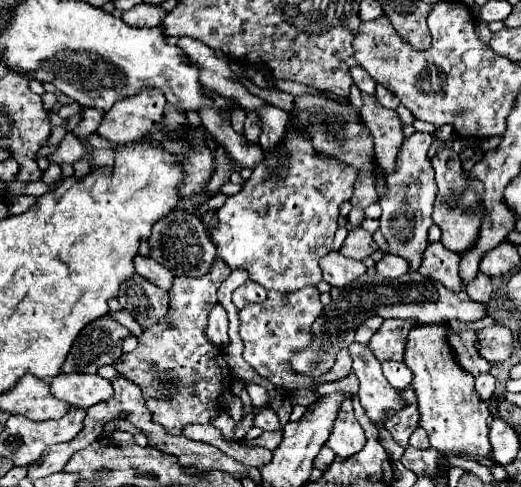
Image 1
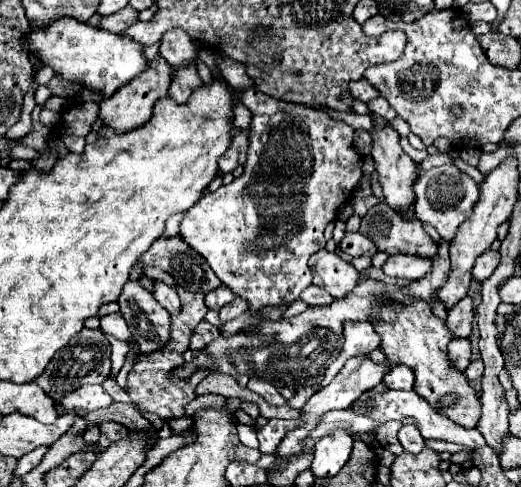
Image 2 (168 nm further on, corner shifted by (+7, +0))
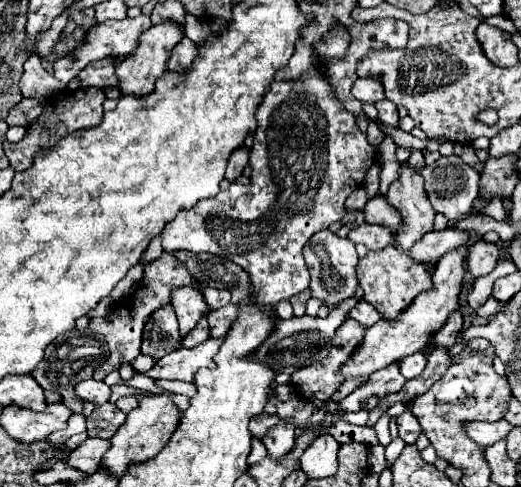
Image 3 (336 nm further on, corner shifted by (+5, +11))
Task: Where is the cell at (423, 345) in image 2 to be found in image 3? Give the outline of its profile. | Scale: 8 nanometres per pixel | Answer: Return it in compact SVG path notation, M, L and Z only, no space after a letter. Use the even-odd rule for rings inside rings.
M394 244L378 252L368 252L364 258L360 258L356 272L364 290L364 300L368 300L382 314L382 318L388 320L394 320L402 310L406 310L420 292L432 288L428 266L414 260L412 256L408 256L408 252Z

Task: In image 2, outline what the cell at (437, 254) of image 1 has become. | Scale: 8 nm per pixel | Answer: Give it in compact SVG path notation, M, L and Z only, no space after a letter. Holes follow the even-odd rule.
M386 203L368 209L362 217L360 233L370 237L378 251L388 255L424 255L424 259L434 259L438 255L438 243L430 239L422 223L400 219Z

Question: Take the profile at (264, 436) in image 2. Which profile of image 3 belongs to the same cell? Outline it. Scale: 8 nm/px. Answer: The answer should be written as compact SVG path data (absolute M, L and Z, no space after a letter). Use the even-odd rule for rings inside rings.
M282 420L264 436L262 442L268 450L268 456L272 460L280 460L280 456L286 456L286 452L294 448L294 426L290 420Z

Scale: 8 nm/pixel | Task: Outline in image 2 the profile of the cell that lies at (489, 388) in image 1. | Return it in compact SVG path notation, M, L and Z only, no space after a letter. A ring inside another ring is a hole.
M472 361L468 365L468 369L464 371L464 375L468 377L470 383L478 383L482 379L482 373L484 373L484 363L482 361Z

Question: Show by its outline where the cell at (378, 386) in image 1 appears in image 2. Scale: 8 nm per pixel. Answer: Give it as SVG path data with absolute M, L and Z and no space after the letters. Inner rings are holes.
M388 389L386 393L376 393L376 395L372 395L372 399L368 399L364 409L366 409L366 415L378 423L400 421L404 425L408 425L408 423L416 425L424 439L444 439L444 441L452 441L452 443L460 443L460 445L468 445L468 447L484 447L486 445L486 441L478 429L464 429L464 427L456 425L446 415L440 415L438 411L434 411L430 407L430 403L426 399L422 399L416 391Z

